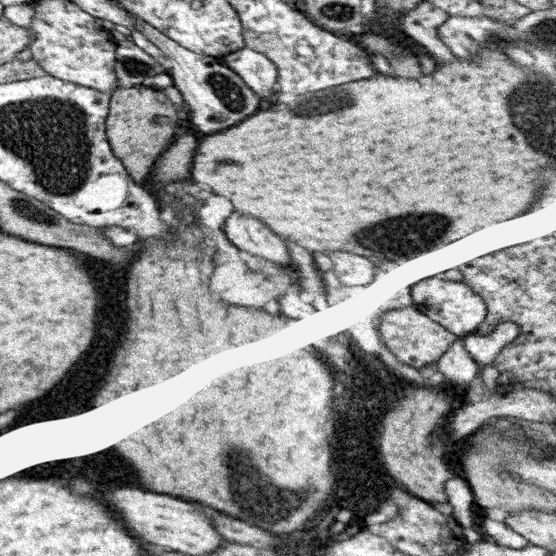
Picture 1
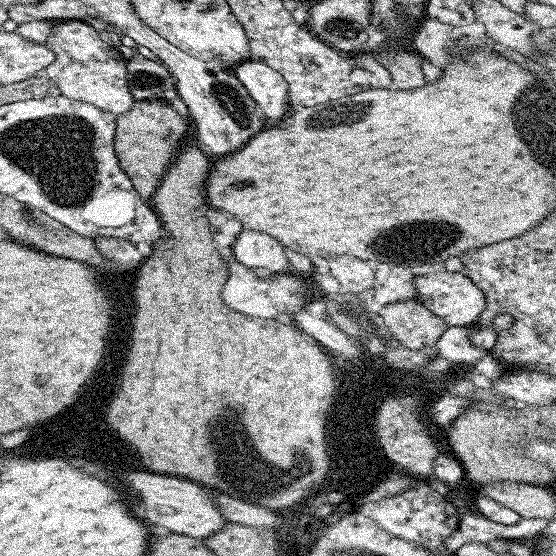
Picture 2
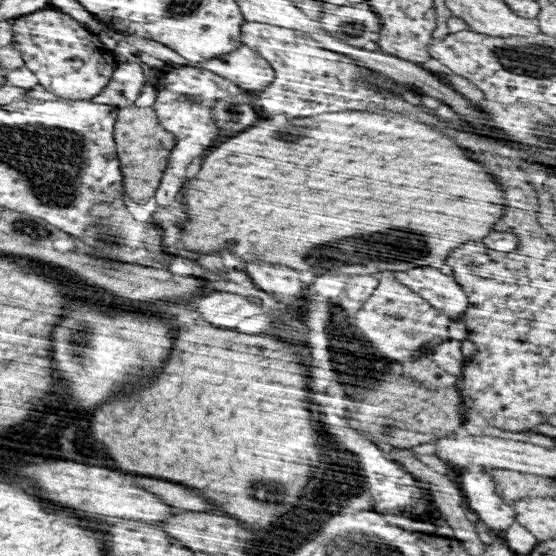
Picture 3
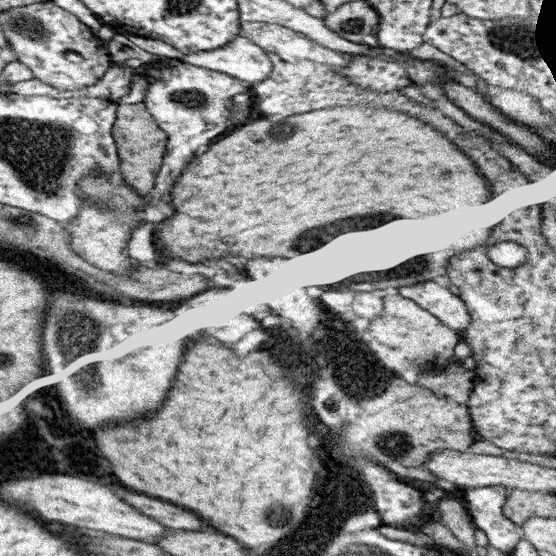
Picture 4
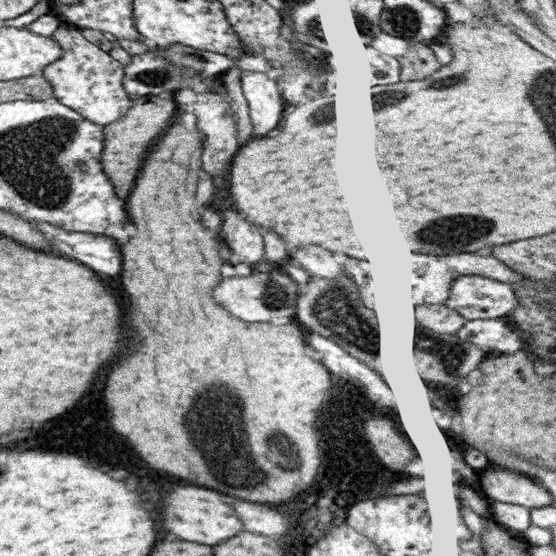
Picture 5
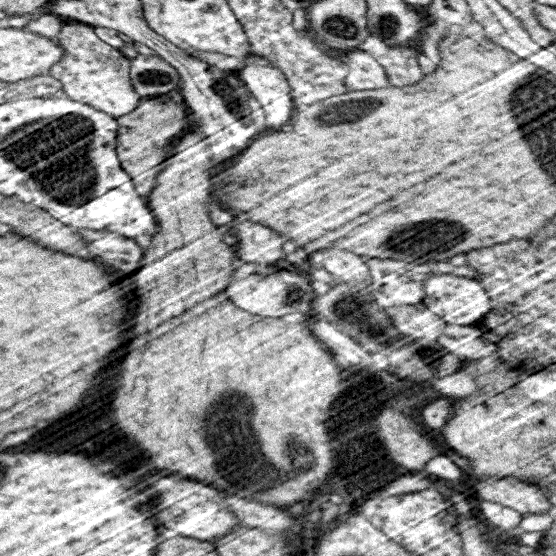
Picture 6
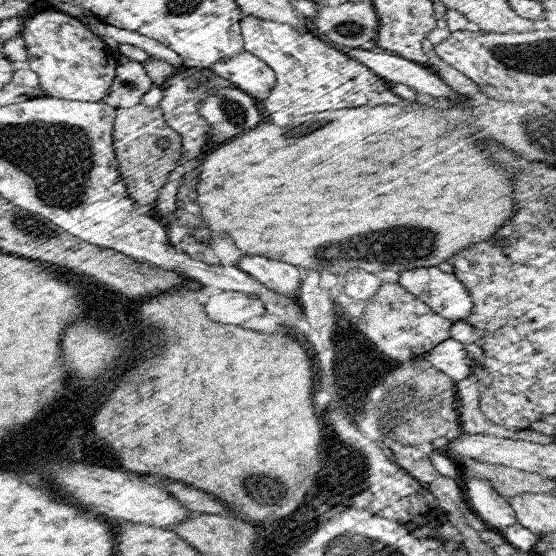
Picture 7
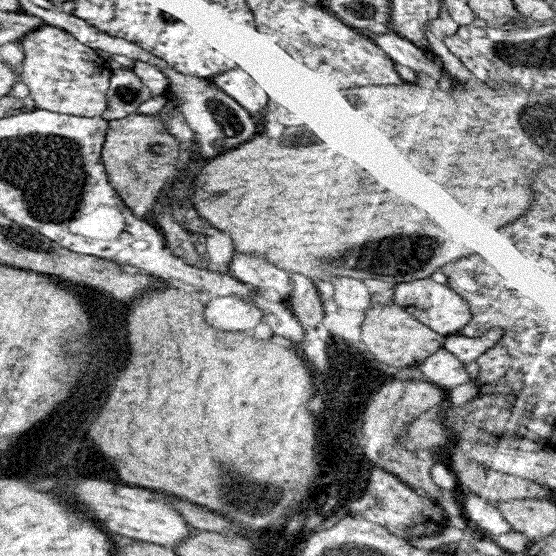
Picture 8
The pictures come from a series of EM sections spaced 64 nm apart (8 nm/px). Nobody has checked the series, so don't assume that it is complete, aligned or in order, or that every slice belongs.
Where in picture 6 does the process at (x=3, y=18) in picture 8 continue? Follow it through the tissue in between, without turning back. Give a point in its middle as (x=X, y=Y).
(x=220, y=99)

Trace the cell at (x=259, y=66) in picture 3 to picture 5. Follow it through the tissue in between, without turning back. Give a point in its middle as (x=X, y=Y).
(x=265, y=100)

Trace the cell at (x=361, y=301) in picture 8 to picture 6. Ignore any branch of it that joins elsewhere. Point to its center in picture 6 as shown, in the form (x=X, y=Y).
(x=349, y=268)

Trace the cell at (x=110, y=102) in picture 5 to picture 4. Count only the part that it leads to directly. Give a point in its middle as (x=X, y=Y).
(x=58, y=49)

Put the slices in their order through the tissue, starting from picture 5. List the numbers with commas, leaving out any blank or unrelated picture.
5, 6, 2, 1, 8, 7, 3, 4

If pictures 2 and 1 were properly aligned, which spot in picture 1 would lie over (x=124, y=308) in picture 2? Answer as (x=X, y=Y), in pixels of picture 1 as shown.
(x=117, y=291)

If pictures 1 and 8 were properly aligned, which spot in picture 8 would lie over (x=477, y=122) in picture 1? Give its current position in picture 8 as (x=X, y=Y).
(x=487, y=130)

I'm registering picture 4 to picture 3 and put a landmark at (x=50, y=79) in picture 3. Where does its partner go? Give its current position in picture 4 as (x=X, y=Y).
(x=47, y=72)

